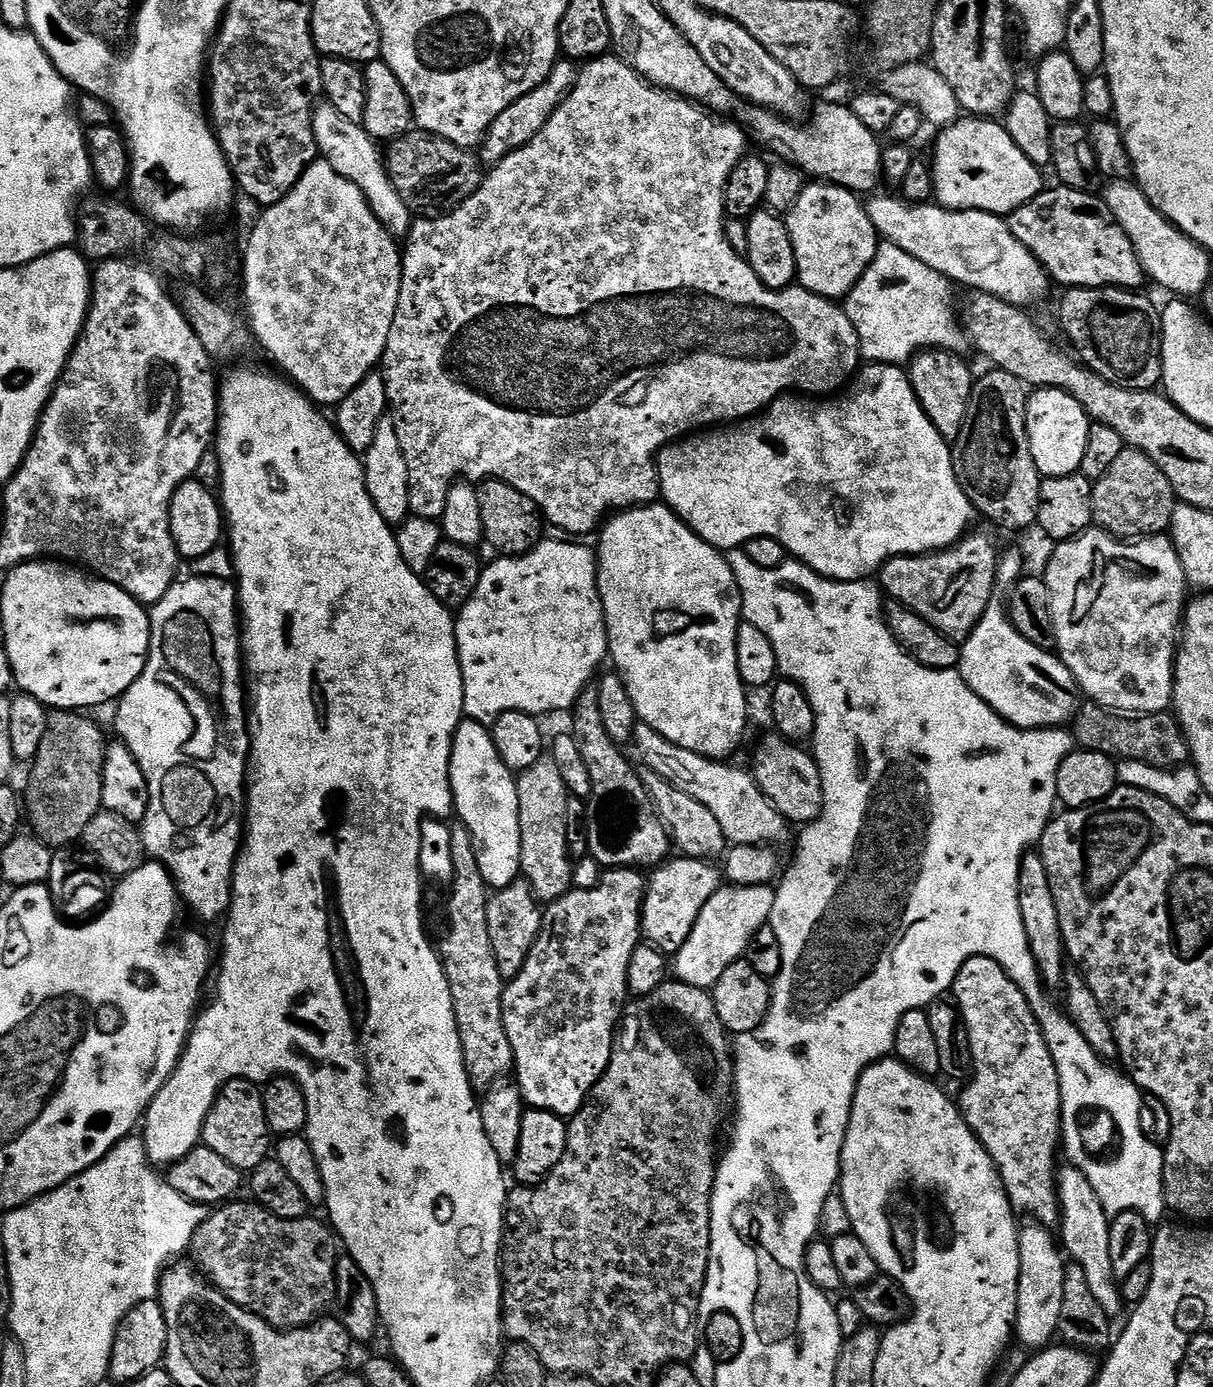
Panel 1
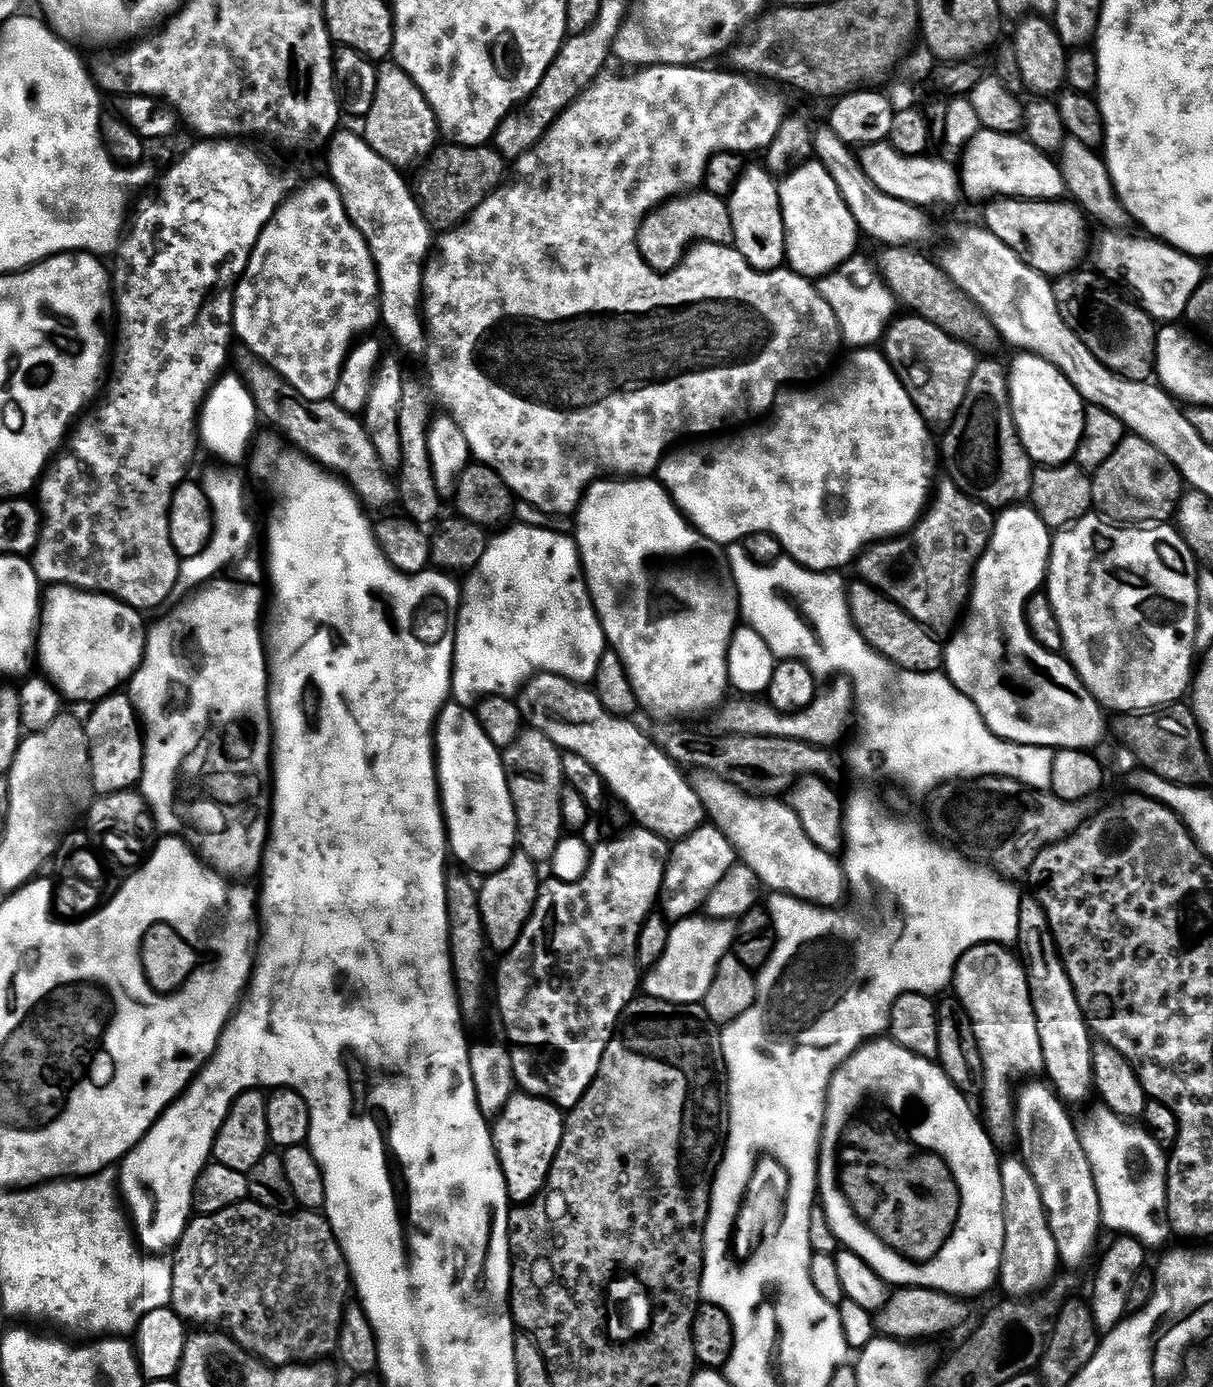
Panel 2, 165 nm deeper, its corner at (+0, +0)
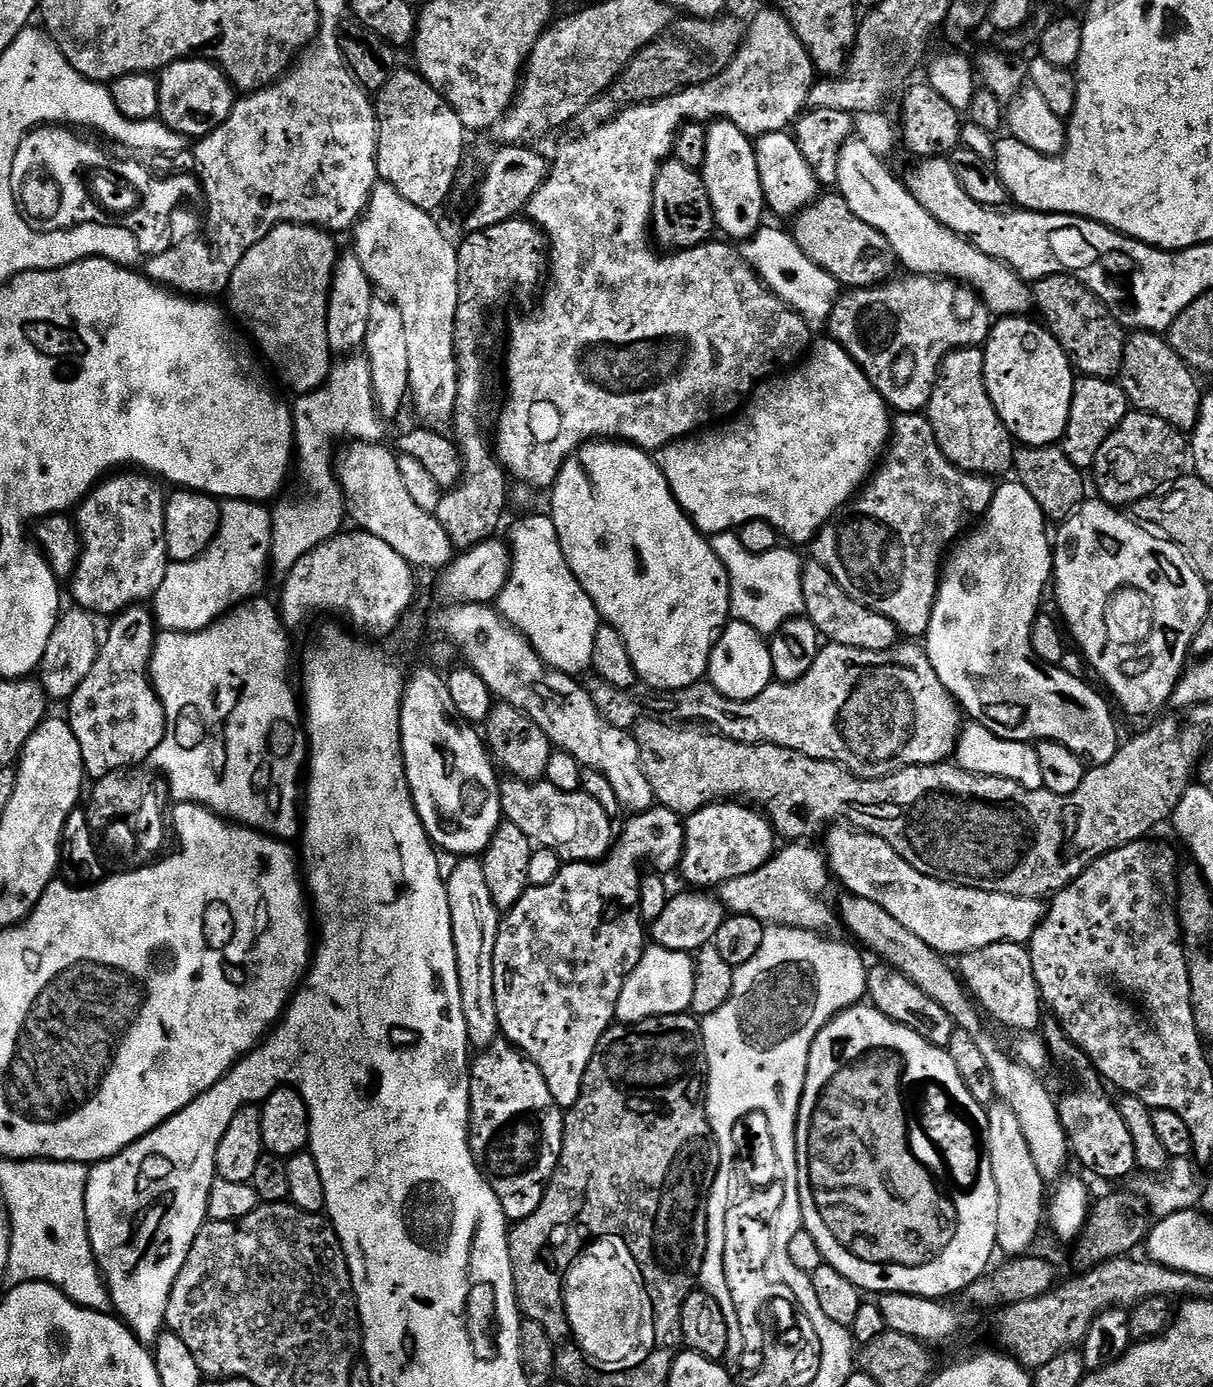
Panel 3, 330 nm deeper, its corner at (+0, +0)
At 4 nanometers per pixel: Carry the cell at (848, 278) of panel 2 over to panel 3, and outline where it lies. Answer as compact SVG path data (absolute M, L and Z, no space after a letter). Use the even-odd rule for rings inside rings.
M761 227L751 240L742 244L742 255L748 265L756 271L757 276L772 293L800 315L809 328L819 330L832 319L842 285L822 266L814 263L795 240L793 233L780 228Z

